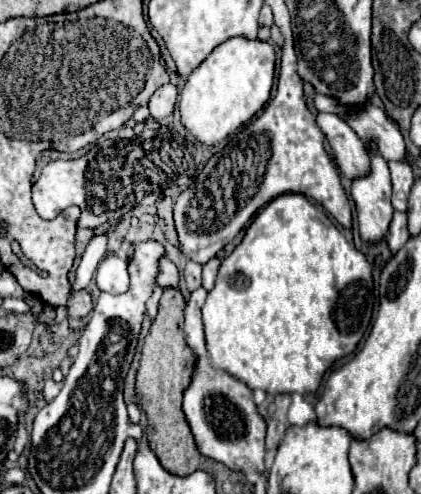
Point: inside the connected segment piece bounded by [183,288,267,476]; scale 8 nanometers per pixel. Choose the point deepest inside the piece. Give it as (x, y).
(220, 411)

